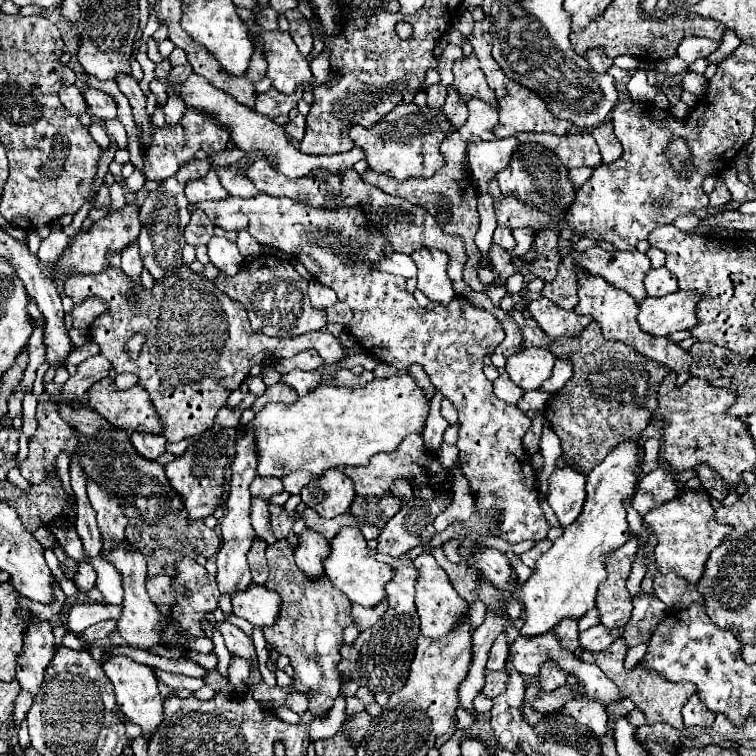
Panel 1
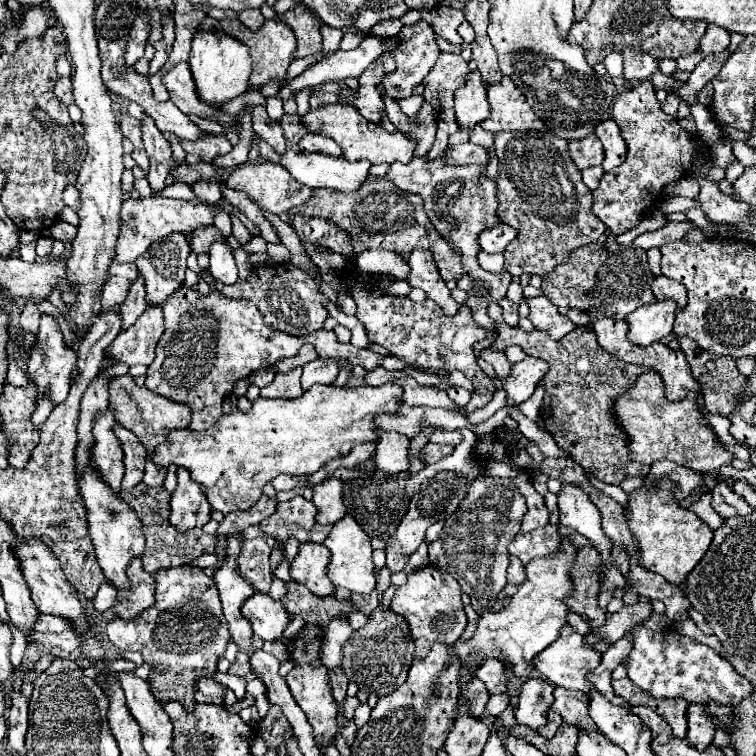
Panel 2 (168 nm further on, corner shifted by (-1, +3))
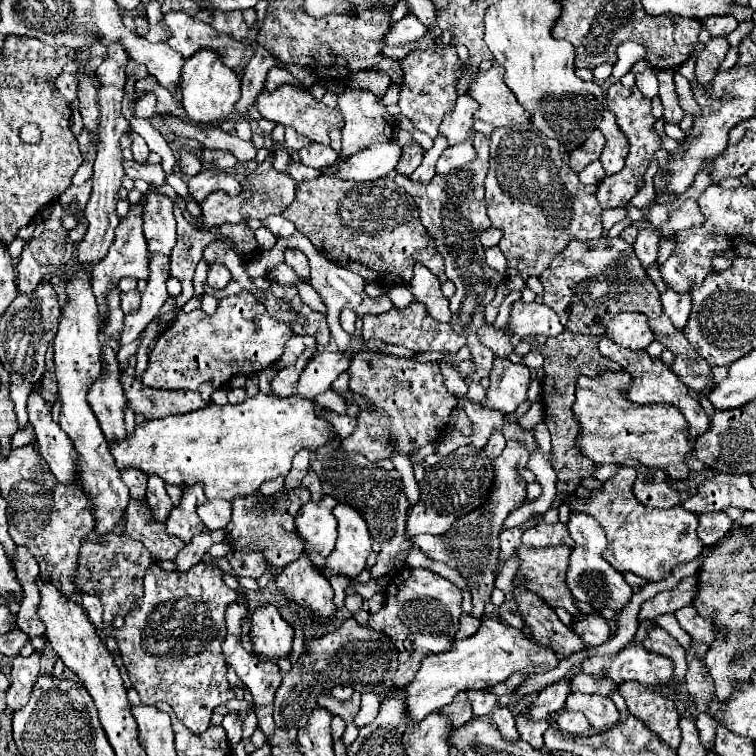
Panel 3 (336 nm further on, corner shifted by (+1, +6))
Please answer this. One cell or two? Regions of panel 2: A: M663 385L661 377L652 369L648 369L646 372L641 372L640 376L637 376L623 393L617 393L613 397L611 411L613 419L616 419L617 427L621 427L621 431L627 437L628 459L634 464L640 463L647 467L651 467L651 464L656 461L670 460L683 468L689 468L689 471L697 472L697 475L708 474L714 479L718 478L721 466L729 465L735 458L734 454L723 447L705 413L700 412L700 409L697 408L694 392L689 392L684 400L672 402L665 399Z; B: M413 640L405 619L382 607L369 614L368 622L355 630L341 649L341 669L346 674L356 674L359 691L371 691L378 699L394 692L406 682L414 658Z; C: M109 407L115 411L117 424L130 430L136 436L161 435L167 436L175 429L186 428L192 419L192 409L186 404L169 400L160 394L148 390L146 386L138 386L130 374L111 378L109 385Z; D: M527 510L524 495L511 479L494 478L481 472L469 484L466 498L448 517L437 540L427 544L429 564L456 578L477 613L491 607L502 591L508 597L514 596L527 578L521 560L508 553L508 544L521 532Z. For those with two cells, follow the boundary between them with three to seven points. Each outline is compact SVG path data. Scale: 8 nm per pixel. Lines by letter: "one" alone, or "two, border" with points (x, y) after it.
A: one
B: one
C: one
D: two, border (511, 556), (506, 568), (506, 585), (503, 590)

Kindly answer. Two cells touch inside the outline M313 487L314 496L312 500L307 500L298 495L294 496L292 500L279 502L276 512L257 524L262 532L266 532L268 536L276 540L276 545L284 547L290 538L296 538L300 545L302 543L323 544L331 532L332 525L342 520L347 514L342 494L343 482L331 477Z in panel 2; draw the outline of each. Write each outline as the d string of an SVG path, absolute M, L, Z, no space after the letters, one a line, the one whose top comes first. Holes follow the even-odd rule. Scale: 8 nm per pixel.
M331 477L313 487L312 502L317 509L316 523L333 525L342 520L347 514L342 494L343 482Z
M294 496L292 500L279 502L276 512L257 525L276 540L276 545L284 547L290 538L302 543L323 544L332 525L316 523L316 506L312 500Z

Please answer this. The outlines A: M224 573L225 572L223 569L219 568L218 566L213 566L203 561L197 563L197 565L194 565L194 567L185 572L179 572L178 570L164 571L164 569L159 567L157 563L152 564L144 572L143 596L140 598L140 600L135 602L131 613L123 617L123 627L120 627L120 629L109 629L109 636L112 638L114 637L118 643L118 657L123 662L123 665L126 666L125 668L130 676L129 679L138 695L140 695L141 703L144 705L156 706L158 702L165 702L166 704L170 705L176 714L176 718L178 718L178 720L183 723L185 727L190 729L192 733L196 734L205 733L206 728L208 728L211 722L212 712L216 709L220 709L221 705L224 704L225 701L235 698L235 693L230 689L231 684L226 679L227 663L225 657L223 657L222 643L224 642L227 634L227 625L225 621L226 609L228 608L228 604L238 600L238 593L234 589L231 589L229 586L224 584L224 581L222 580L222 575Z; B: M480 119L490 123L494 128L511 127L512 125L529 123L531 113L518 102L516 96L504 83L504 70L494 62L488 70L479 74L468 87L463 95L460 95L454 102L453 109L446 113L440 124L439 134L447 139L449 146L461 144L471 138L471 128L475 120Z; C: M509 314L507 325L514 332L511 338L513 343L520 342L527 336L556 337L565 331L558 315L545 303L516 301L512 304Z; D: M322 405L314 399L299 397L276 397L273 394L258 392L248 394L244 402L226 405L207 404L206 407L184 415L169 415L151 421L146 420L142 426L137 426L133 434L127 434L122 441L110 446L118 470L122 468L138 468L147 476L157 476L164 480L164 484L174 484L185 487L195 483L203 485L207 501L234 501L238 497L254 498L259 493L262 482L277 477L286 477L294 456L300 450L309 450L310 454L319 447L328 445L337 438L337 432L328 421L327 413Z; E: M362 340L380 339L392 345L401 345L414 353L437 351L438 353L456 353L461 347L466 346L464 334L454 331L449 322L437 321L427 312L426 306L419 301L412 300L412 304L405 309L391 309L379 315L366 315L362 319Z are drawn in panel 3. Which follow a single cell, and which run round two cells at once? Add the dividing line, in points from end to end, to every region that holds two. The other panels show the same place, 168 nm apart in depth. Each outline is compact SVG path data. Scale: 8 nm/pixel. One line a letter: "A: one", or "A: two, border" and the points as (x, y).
A: one
B: two, border (467, 89), (467, 92), (478, 104), (478, 107), (473, 112), (475, 119)
C: one
D: one
E: one

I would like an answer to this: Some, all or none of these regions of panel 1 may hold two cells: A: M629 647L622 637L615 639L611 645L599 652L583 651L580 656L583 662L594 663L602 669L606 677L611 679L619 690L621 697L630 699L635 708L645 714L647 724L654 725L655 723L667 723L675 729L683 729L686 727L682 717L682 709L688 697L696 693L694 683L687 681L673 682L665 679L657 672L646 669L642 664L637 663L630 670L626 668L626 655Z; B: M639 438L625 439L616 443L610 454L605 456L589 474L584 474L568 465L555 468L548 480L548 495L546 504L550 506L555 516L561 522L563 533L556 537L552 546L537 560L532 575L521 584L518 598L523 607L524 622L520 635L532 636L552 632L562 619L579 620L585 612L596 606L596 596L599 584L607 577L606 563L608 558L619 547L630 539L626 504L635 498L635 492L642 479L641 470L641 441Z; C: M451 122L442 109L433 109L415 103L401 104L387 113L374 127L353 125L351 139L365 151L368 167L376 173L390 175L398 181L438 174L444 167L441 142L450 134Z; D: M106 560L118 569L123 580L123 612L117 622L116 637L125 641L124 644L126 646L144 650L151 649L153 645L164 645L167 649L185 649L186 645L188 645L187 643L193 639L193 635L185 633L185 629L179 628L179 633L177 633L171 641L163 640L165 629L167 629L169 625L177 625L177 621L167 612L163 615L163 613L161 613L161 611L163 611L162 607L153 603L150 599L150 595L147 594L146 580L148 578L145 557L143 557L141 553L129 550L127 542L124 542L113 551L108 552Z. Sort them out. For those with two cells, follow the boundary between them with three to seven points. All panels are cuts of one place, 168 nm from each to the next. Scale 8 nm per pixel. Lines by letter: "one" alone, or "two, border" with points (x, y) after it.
A: one
B: two, border (586, 474), (585, 498), (582, 508), (574, 520), (563, 528)
C: one
D: one

